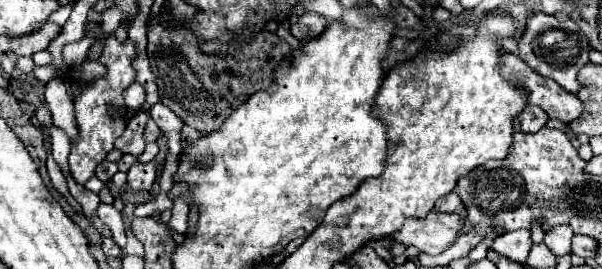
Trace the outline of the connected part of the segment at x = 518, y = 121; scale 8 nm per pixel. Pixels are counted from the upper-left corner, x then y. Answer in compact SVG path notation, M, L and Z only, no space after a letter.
M526 105L516 117L514 117L514 131L522 133L536 133L548 123L548 115L540 107Z

